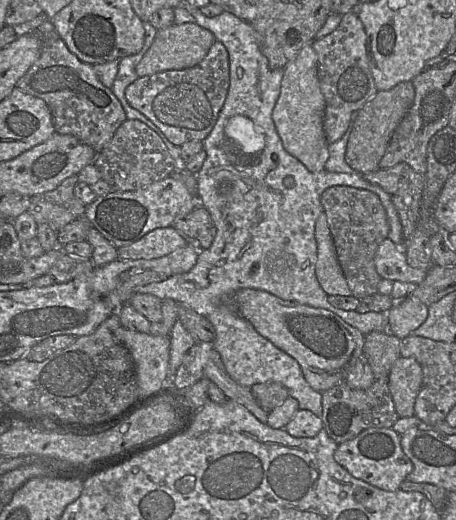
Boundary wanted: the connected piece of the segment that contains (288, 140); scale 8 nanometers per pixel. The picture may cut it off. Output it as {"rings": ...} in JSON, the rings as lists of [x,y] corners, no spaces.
{"rings":[[[307,44],[283,69],[280,94],[272,119],[284,149],[312,173],[324,171],[329,157],[329,143],[323,129],[324,109],[325,99],[317,74],[317,54],[312,44]]]}

